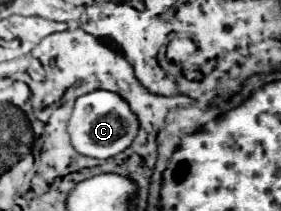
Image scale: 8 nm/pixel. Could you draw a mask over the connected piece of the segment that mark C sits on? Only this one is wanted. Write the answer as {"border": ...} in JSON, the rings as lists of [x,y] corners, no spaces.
{"border":[[[91,91],[75,99],[71,117],[67,121],[67,133],[71,137],[71,145],[79,155],[95,157],[95,159],[109,159],[121,151],[125,151],[133,137],[137,135],[137,117],[133,117],[127,101],[111,91]]]}

